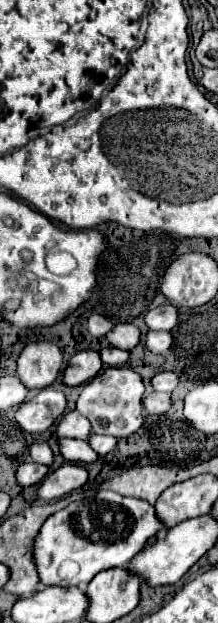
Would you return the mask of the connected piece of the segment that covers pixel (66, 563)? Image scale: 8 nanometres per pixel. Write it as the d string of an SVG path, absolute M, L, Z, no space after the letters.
M121 496L121 532L101 532L97 540L81 538L81 534L75 532L71 523L75 515L73 510L79 510L81 506L83 502L71 502L67 508L51 514L35 536L33 560L41 580L37 586L38 591L46 586L85 588L95 574L109 568L123 568L125 562L129 562L129 558L133 558L133 554L137 554L147 544L147 540L161 530L161 522L157 520L151 504L147 504L145 500Z

